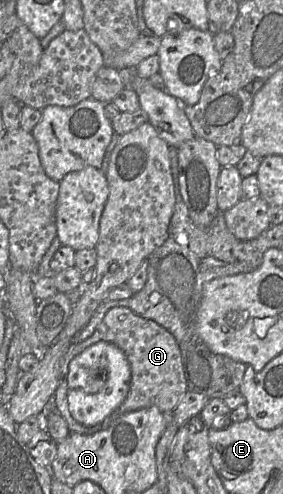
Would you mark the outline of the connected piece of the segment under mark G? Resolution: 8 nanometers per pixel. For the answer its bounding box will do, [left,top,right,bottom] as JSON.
[54,307,188,435]

